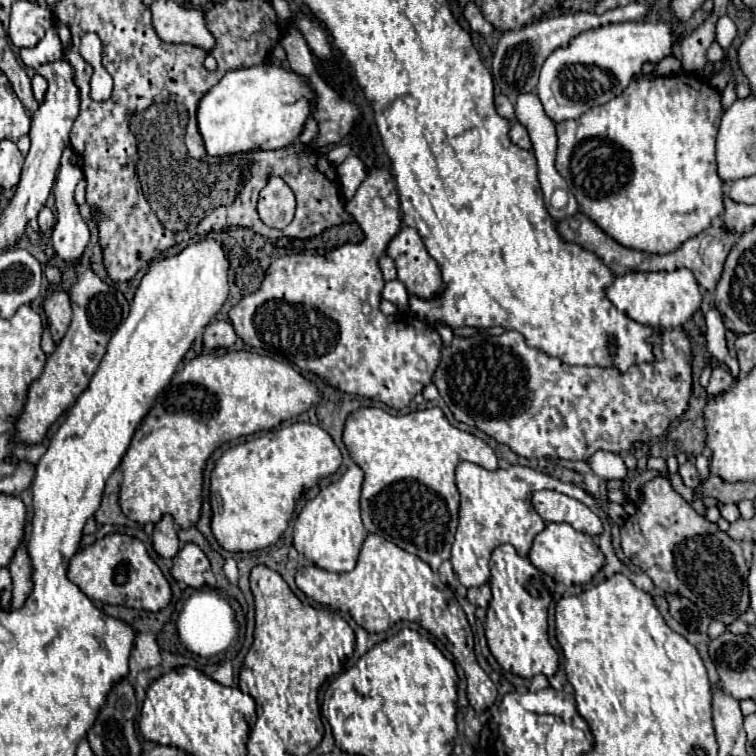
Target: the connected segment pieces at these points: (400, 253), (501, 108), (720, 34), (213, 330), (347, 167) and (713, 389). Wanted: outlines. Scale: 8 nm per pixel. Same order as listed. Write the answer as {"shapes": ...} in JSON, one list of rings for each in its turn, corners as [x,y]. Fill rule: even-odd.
{"shapes":[[[[404,226],[388,244],[388,256],[394,258],[398,268],[398,280],[406,286],[408,294],[432,300],[442,288],[442,276],[436,260],[428,254],[420,234],[414,228]]],[[[496,94],[496,110],[498,110],[500,116],[504,116],[508,120],[514,120],[514,106],[504,94]]],[[[722,14],[716,22],[716,42],[724,48],[724,54],[728,54],[728,48],[730,48],[734,36],[736,36],[734,22],[726,14]]],[[[212,320],[204,330],[204,346],[208,350],[216,348],[230,348],[236,342],[236,332],[230,322]]],[[[348,156],[340,166],[338,166],[338,174],[340,174],[340,184],[342,184],[342,194],[344,194],[344,200],[348,202],[358,186],[364,182],[368,173],[367,166],[364,166],[364,162],[356,156]]],[[[714,368],[712,370],[712,376],[710,376],[710,384],[706,386],[706,392],[710,396],[718,396],[722,392],[726,392],[730,386],[732,386],[732,376],[726,368]]]]}

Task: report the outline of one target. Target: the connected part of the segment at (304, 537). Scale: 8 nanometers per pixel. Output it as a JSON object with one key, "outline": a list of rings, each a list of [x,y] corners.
{"outline":[[[352,464],[348,472],[338,480],[320,490],[320,494],[310,500],[296,518],[294,524],[294,548],[318,568],[328,572],[350,572],[358,562],[360,548],[368,536],[360,518],[360,490],[364,472],[360,466]]]}

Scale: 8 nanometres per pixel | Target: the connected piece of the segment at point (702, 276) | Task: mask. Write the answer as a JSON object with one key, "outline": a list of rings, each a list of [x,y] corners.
{"outline":[[[712,224],[710,228],[702,230],[698,236],[686,240],[678,250],[672,252],[674,264],[676,268],[688,268],[694,272],[698,284],[708,290],[714,292],[720,274],[722,274],[722,266],[724,266],[724,258],[730,250],[730,246],[736,242],[736,234],[728,232],[724,226],[716,226]]]}

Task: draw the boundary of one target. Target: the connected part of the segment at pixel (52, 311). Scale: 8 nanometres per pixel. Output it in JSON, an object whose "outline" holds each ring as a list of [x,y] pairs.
{"outline":[[[52,290],[50,296],[44,300],[44,310],[46,310],[46,318],[50,320],[50,332],[52,332],[54,344],[58,344],[72,320],[70,296],[64,290]]]}

